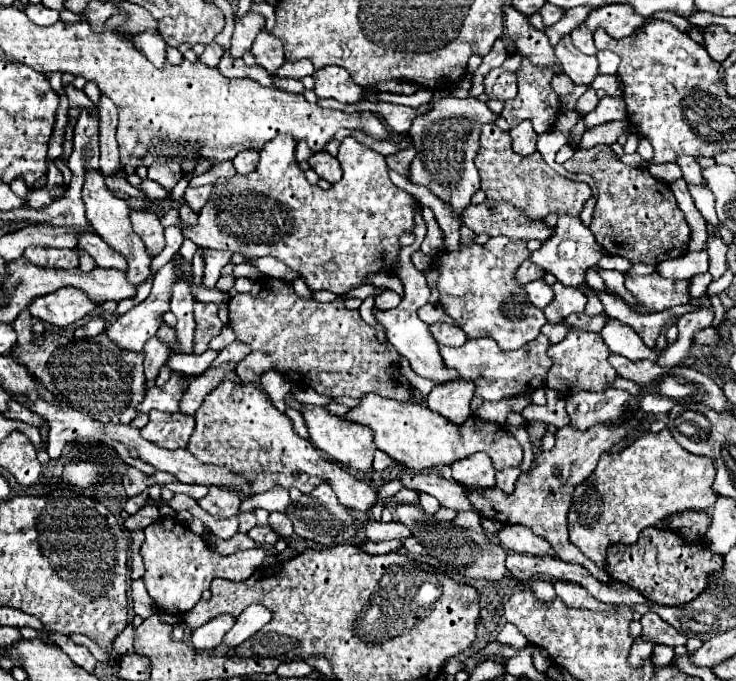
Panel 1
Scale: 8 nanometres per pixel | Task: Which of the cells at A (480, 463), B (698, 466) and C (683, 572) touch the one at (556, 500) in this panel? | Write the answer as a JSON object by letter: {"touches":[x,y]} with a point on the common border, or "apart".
{"A":{"touches":[482,489]},"B":{"touches":[569,510]},"C":{"touches":[607,572]}}

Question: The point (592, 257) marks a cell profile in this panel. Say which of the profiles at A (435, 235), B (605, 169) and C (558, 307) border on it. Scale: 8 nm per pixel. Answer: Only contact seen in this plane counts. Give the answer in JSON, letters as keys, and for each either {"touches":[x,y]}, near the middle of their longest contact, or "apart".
{"A":"apart","B":{"touches":[596,241]},"C":{"touches":[579,289]}}

